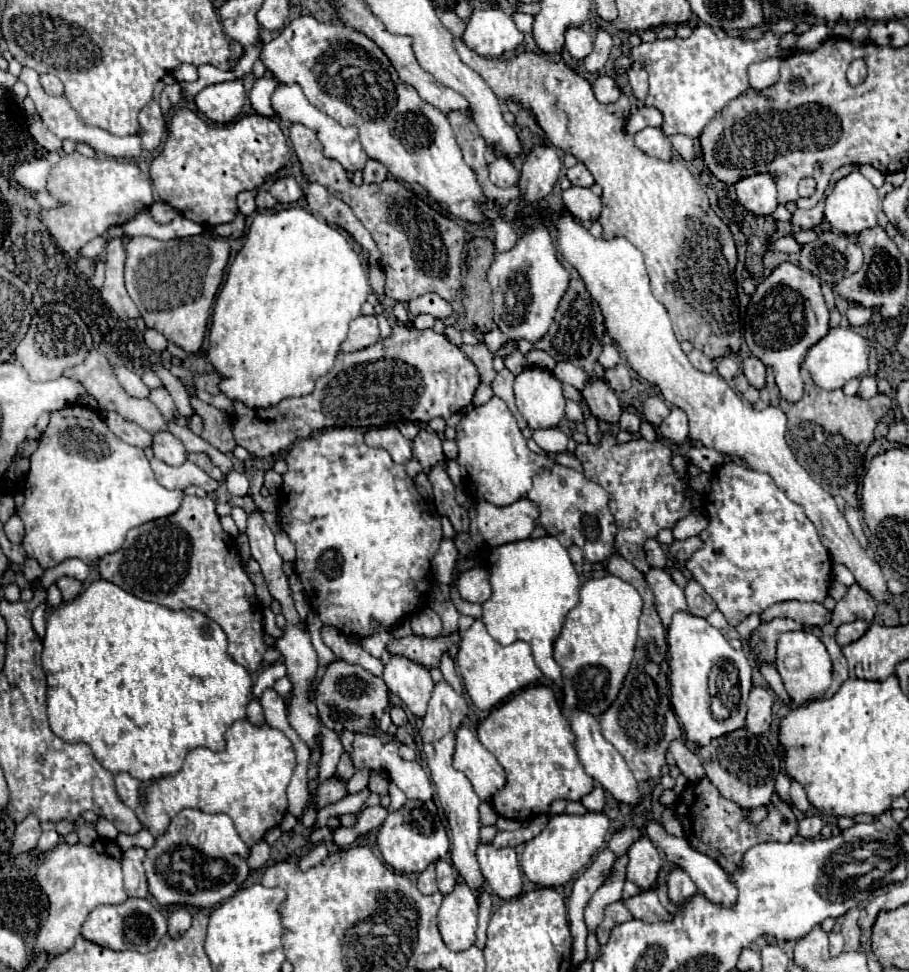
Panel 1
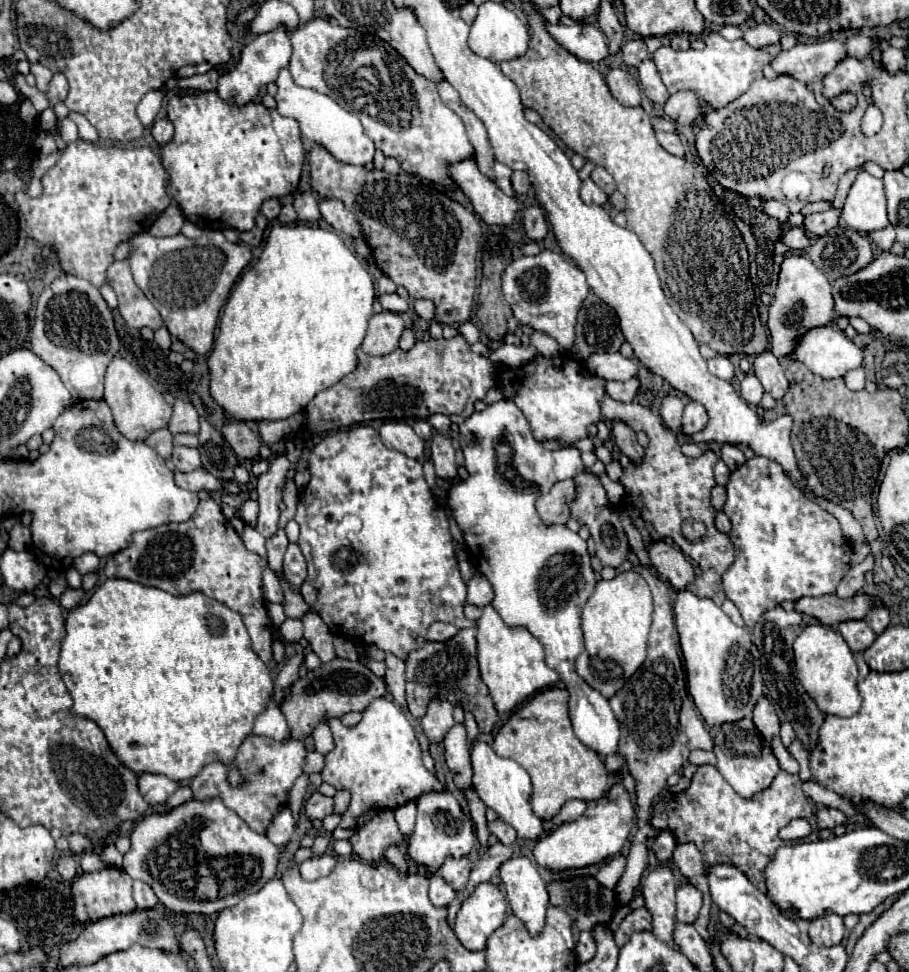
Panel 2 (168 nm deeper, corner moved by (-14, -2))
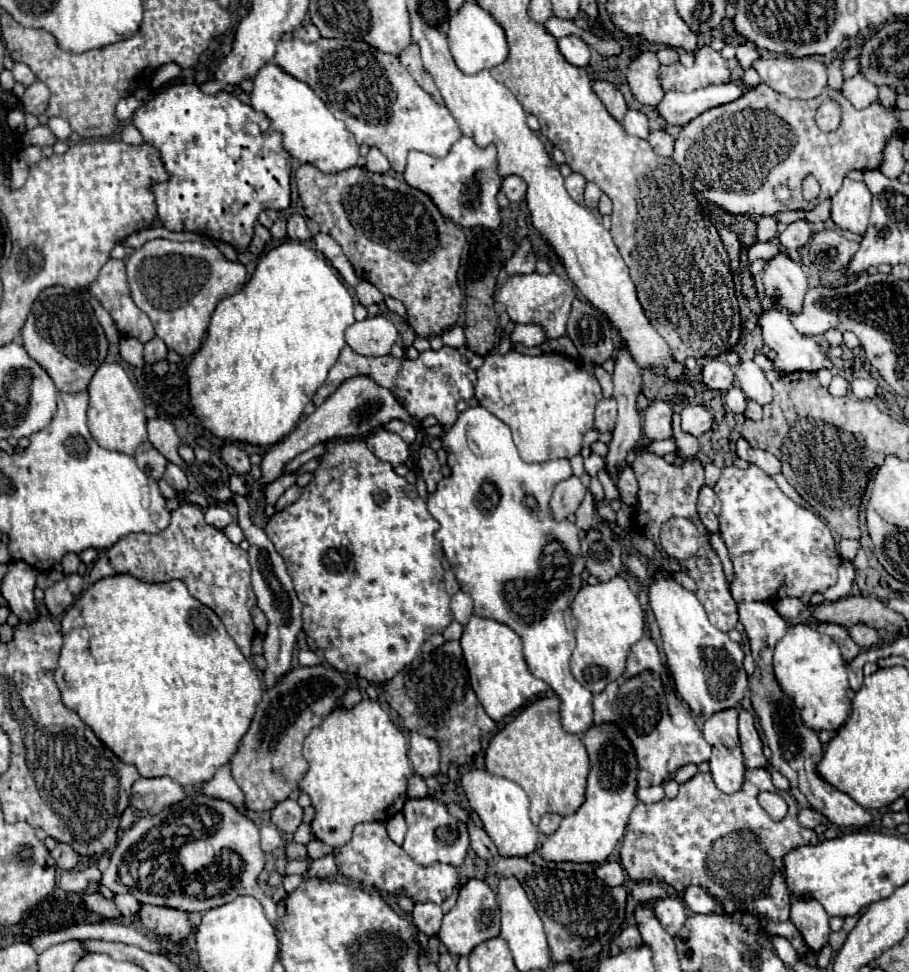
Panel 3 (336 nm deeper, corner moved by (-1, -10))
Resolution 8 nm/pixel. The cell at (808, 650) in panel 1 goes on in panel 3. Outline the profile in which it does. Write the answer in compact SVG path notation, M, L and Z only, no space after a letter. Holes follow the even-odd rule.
M791 625L775 647L773 669L781 689L793 699L801 711L803 721L807 721L811 729L835 731L845 723L851 705L851 699L847 697L847 665L831 637L821 635L809 625Z

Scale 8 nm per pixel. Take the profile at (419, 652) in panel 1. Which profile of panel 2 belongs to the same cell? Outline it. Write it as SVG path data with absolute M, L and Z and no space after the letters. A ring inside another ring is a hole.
M476 627L460 629L450 641L432 643L428 641L422 649L412 651L406 659L406 703L414 717L422 719L432 697L444 697L452 705L460 705L464 711L470 711L476 717L476 723L482 733L492 733L498 723L498 711L488 693L488 687L480 679L478 661L476 661Z

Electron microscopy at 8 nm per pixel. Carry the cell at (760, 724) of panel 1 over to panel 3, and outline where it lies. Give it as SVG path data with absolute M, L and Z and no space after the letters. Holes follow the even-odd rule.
M741 711L739 713L739 739L741 739L741 749L745 755L745 765L749 769L769 769L771 763L769 759L763 755L763 745L761 745L761 737L755 729L755 717L749 711Z

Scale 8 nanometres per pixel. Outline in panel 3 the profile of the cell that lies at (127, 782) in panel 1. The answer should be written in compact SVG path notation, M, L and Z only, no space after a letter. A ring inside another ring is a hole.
M169 777L139 779L131 789L131 807L135 807L141 813L155 815L179 803L183 797L183 787Z

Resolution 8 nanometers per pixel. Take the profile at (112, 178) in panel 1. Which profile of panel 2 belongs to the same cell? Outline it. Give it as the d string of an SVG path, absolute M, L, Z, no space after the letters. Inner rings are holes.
M78 139L68 143L58 163L44 173L42 195L34 199L26 197L24 191L18 191L16 203L20 205L20 211L24 211L28 235L32 235L38 245L54 249L64 273L76 275L80 279L92 281L96 287L102 287L106 283L106 269L114 261L118 243L128 241L136 233L148 231L158 215L170 205L170 197L166 193L168 183L170 177L162 165L162 159L154 155L150 147L102 147Z

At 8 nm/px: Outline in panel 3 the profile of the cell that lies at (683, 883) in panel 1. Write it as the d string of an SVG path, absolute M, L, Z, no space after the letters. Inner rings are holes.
M665 897L665 899L657 901L653 909L655 909L663 929L671 935L677 935L677 931L683 927L683 923L687 919L685 905L679 897Z

